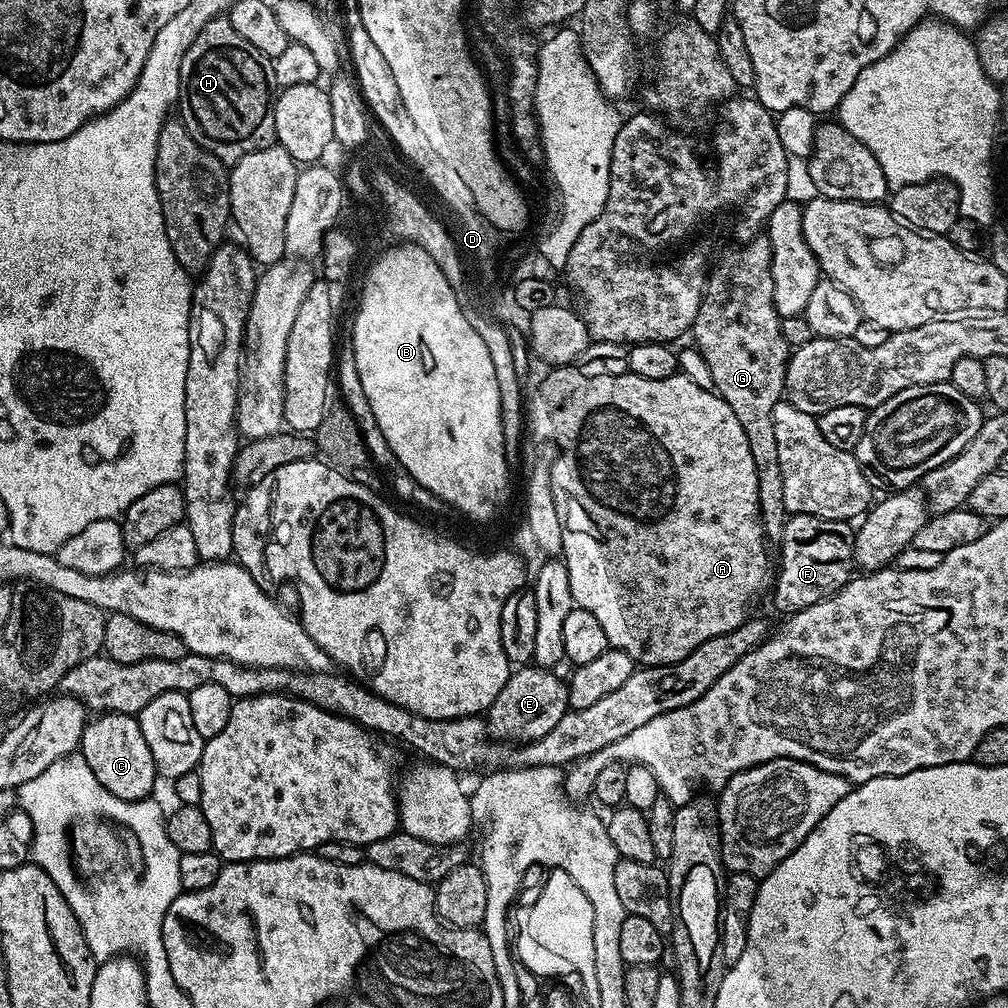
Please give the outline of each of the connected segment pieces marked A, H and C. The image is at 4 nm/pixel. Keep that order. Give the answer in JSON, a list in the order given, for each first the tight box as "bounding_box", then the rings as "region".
[{"bounding_box":[526,366,774,666],"region":[[[556,366],[548,370],[548,373],[541,378],[540,385],[536,388],[536,393],[533,396],[531,393],[530,403],[526,408],[526,416],[530,421],[530,432],[533,432],[536,436],[541,436],[544,442],[551,442],[557,451],[556,460],[552,463],[552,489],[554,490],[554,506],[558,506],[558,518],[562,522],[562,561],[569,572],[570,592],[573,594],[573,602],[575,607],[590,610],[590,614],[594,614],[594,618],[598,618],[602,631],[606,633],[608,647],[617,648],[626,654],[630,654],[630,658],[640,666],[673,664],[674,662],[682,662],[682,658],[686,658],[691,652],[698,650],[698,646],[702,646],[702,642],[710,642],[710,638],[724,636],[730,630],[742,626],[750,619],[751,612],[748,611],[752,608],[752,599],[755,596],[762,595],[764,587],[767,584],[769,587],[770,581],[773,579],[774,560],[773,557],[772,560],[768,557],[770,544],[764,535],[764,527],[760,521],[758,470],[754,466],[754,454],[750,454],[750,442],[746,442],[746,430],[742,430],[742,422],[738,422],[734,410],[730,410],[728,403],[715,390],[698,386],[698,382],[690,382],[690,378],[686,378],[682,374],[655,380],[654,378],[638,378],[632,372],[627,371],[617,376],[590,378],[586,374],[582,374],[574,366]]]},{"bounding_box":[178,14,276,160],"region":[[[221,14],[206,22],[198,38],[194,38],[190,50],[186,50],[182,58],[178,116],[186,126],[190,138],[194,138],[198,146],[210,150],[210,154],[214,154],[219,160],[241,160],[246,154],[254,154],[254,150],[262,150],[276,143],[273,100],[274,92],[270,87],[270,72],[266,67],[265,56],[257,48],[250,46],[250,42],[246,42],[246,38],[242,38],[242,34],[234,30],[234,26],[230,26],[227,15]]]},{"bounding_box":[78,712,158,800],"region":[[[106,712],[92,719],[85,723],[78,752],[90,770],[94,770],[94,778],[98,778],[110,794],[123,800],[149,799],[158,777],[150,746],[146,746],[146,738],[142,738],[139,719],[121,712]]]}]

